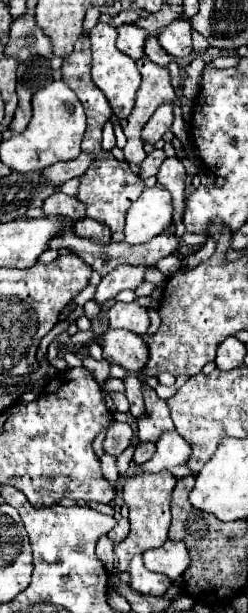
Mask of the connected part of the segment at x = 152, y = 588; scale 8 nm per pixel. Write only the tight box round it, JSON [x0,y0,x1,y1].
[131,555,171,595]

